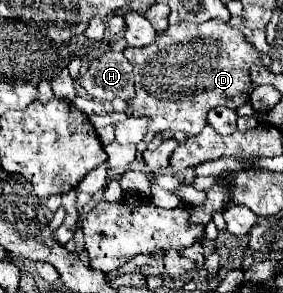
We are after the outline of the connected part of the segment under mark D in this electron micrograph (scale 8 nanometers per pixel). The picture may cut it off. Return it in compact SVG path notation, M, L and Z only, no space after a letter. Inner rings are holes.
M210 19L200 25L186 23L186 21L176 27L170 25L166 33L156 35L156 41L152 45L142 47L142 49L128 47L124 51L124 55L132 63L134 75L136 75L136 95L130 101L132 111L136 117L150 119L150 125L148 125L148 131L144 137L146 143L150 143L154 139L154 135L158 135L162 131L174 131L174 133L182 131L188 137L198 135L202 131L202 127L206 125L208 113L214 107L226 105L230 109L236 109L242 103L246 103L252 93L250 67L262 65L260 53L254 49L254 45L250 45L246 41L246 37L242 37L242 33L238 33L238 29L232 29L228 23L218 21L218 19Z

